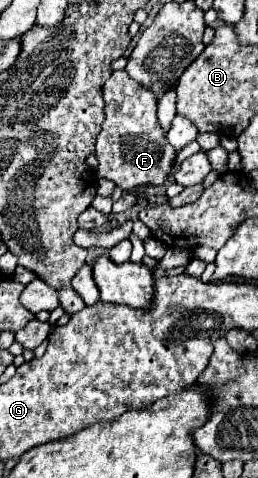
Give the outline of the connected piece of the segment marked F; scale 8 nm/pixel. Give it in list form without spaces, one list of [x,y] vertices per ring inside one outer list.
[[[124,70],[112,72],[102,88],[102,94],[106,102],[106,120],[102,124],[102,132],[96,138],[96,178],[112,180],[120,188],[162,184],[172,170],[176,152],[158,126],[154,94],[128,78]]]

